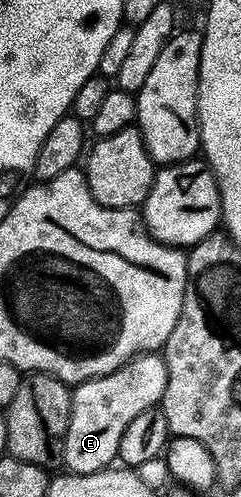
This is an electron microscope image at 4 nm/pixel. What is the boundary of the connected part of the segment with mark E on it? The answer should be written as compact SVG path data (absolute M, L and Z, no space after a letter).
M141 354L110 374L75 385L71 389L70 426L64 439L63 467L72 474L94 474L109 467L119 457L126 426L130 426L138 414L163 401L167 377L163 355Z

